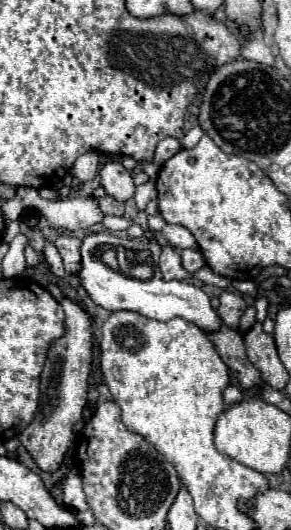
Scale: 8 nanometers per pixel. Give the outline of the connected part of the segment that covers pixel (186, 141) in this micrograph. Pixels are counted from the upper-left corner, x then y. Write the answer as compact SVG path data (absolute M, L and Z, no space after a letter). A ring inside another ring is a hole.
M194 127L194 129L190 129L186 135L184 135L184 139L180 141L180 145L182 145L182 149L192 149L192 147L196 147L196 143L200 141L200 137L204 135L204 131L200 129L200 127Z

